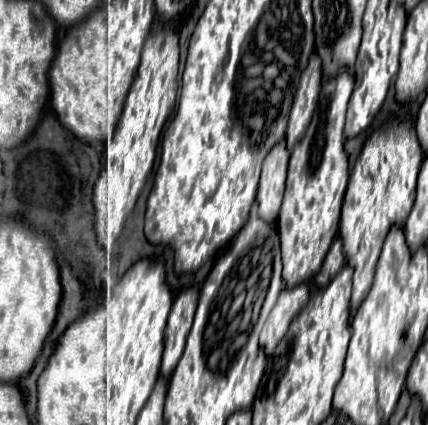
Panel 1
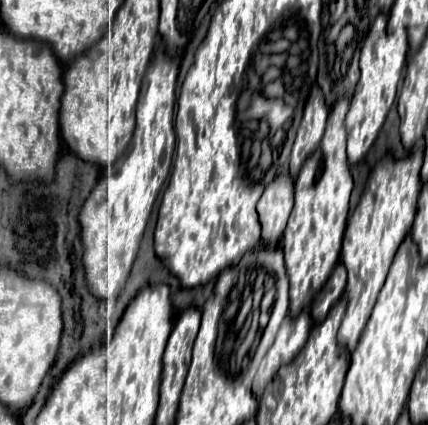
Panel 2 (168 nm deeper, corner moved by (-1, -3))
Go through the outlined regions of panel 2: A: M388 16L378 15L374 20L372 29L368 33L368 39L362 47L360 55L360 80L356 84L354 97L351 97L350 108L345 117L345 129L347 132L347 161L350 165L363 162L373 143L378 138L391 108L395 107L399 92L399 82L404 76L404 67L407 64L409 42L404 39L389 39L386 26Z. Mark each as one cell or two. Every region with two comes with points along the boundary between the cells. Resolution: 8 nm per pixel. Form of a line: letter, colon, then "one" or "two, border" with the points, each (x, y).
A: one

